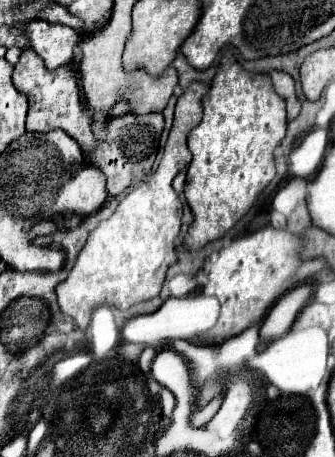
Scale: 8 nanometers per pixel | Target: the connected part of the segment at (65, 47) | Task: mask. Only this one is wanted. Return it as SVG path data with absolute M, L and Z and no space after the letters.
M41 20L27 22L23 32L31 48L45 60L45 66L49 70L71 64L75 44L81 40L81 34L77 34L77 30L61 24L53 26Z

